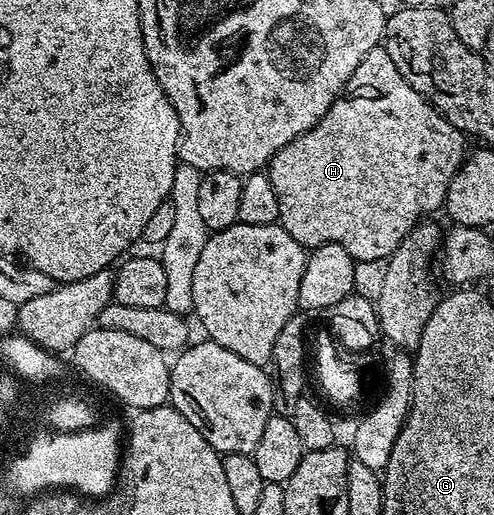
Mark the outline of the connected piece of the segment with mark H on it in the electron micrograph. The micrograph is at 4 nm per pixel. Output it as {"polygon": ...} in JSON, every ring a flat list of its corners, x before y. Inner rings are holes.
{"polygon":[[378,46,367,50,363,62,355,66,355,74,345,84,344,94,338,96,336,102,319,118,319,122,311,130,307,130,299,138,287,142,276,154,270,158,267,165,267,174,271,178,271,186,275,186,275,198,279,198,279,223,295,242,299,242,306,250,312,250,324,244,338,244,351,254,354,262,358,260,383,260,389,259,390,254,403,242,403,238,408,234,414,225,422,223,426,219,428,212,433,212,442,207,445,203,445,195,449,189,449,183,453,175,458,172,465,163,467,155,467,137,460,132,447,118,443,118,436,108,425,101,413,87,399,74,395,62,391,62,391,54,387,54,384,46]]}

